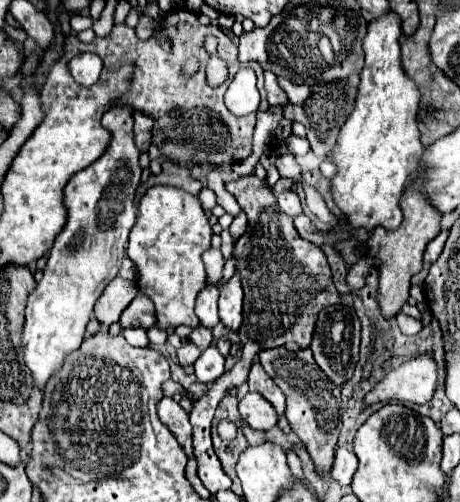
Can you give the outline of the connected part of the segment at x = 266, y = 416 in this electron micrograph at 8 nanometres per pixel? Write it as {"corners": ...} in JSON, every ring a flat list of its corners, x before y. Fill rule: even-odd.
{"corners":[[249,392,245,398,239,400,239,412,241,418,255,430,271,430,279,420,275,408,261,394,255,392]]}

